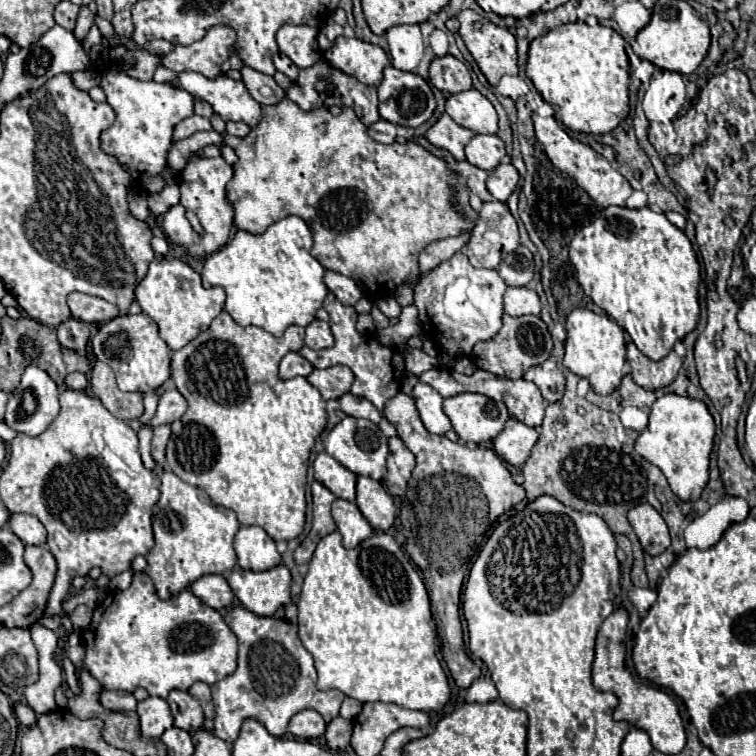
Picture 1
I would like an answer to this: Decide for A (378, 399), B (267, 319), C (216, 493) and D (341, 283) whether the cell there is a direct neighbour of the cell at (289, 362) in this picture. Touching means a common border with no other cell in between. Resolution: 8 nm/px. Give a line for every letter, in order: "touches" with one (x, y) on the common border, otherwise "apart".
A: touches (305, 359)
B: apart
C: touches (279, 364)
D: apart

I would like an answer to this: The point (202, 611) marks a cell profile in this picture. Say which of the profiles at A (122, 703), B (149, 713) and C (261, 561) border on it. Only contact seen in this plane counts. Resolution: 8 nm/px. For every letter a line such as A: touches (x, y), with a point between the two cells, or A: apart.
A: touches (116, 690)
B: touches (157, 695)
C: apart

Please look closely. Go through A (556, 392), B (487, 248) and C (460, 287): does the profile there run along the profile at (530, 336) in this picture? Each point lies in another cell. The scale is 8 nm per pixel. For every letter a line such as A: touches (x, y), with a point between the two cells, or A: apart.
A: touches (535, 365)
B: apart
C: touches (491, 338)

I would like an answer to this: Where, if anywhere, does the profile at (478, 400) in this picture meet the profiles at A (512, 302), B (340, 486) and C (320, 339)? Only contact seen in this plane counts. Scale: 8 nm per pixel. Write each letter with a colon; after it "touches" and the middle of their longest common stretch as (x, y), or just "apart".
A: apart
B: apart
C: apart

